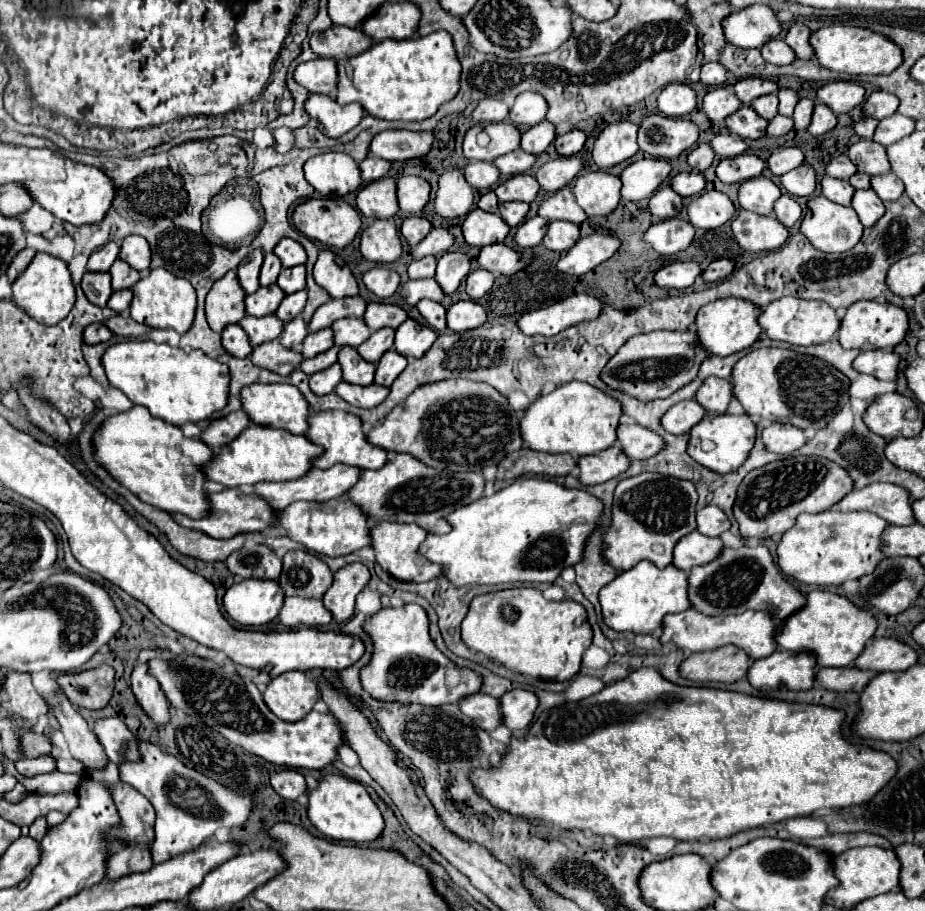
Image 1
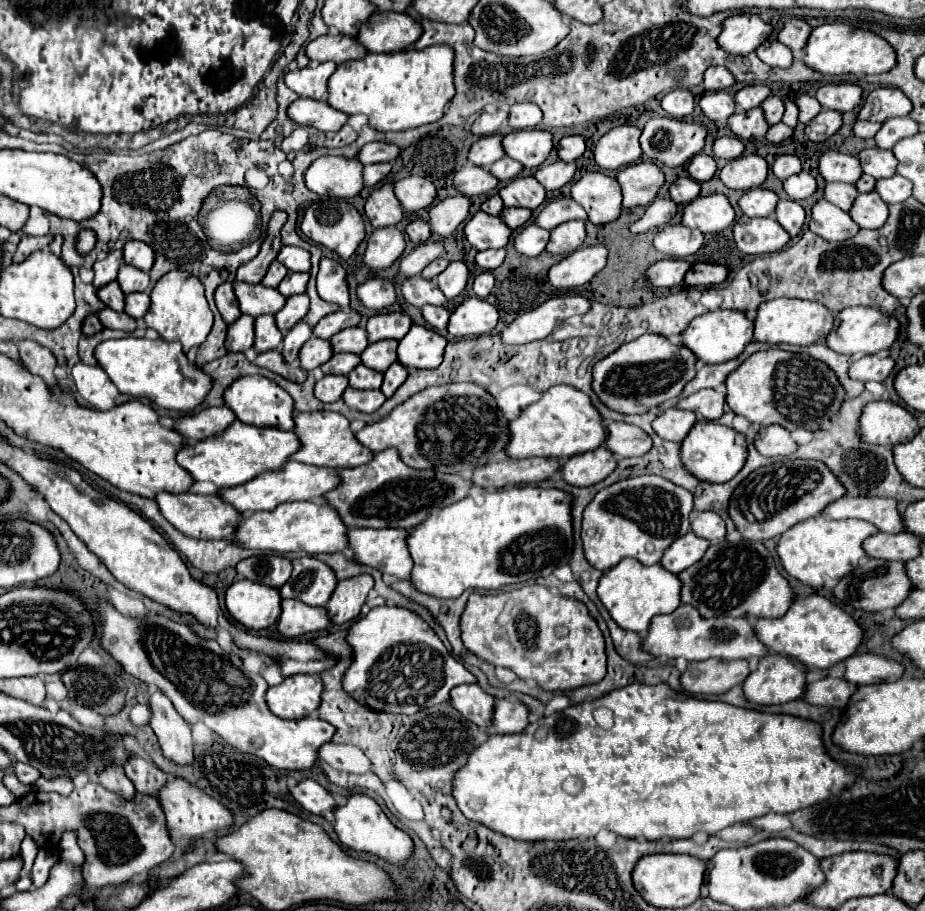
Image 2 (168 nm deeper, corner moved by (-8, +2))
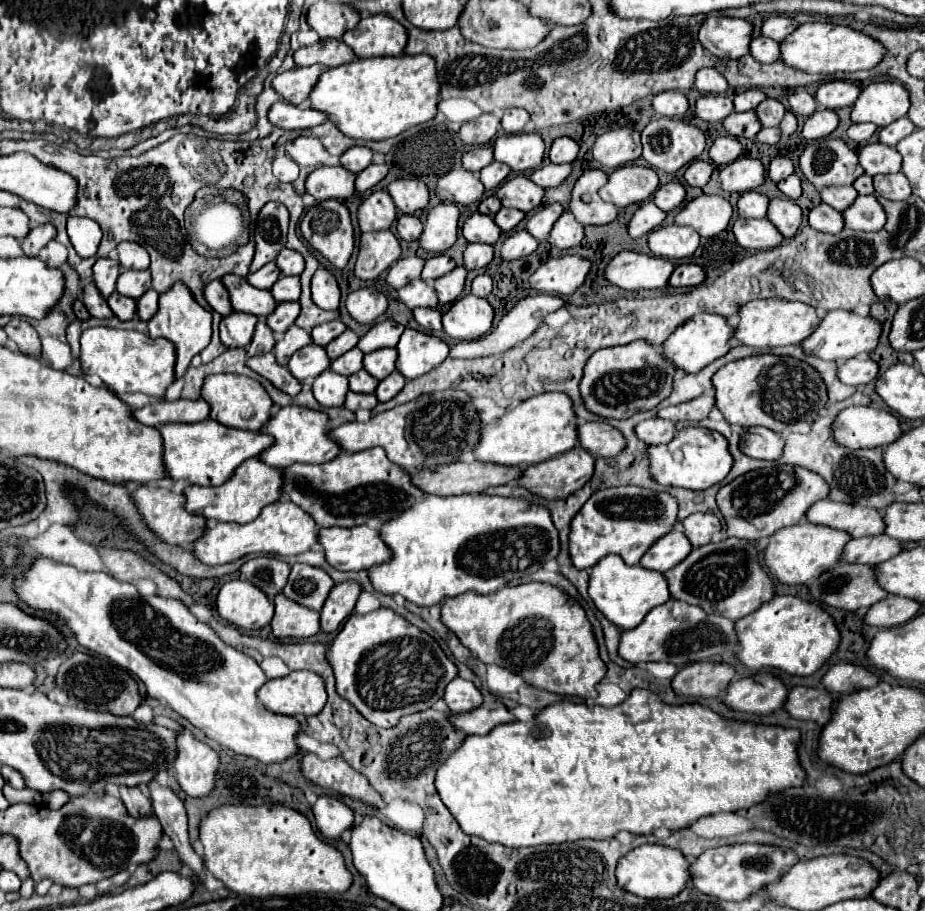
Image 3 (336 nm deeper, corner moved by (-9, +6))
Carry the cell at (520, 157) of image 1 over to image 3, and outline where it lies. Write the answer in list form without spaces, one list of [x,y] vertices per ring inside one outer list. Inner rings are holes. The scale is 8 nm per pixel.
[[[495,160],[495,162],[491,162],[489,166],[485,166],[479,174],[481,174],[481,182],[485,184],[485,188],[491,190],[491,188],[501,186],[501,184],[509,178],[511,168],[509,168],[507,164],[501,164],[501,162]]]

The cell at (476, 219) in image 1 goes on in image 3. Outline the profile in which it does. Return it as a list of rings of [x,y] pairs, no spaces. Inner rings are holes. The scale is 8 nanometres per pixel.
[[[473,212],[463,224],[463,236],[467,238],[467,242],[495,244],[497,238],[501,236],[501,230],[497,228],[497,224],[491,216],[485,216],[481,212]]]

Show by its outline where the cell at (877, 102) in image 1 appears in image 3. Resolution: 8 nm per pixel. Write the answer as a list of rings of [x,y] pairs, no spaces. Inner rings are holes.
[[[899,82],[869,84],[857,98],[851,120],[873,122],[879,128],[903,118],[909,110],[909,92]]]

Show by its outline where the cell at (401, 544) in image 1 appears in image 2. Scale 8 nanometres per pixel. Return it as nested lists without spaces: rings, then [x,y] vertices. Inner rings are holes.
[[[356,528],[348,532],[348,548],[356,564],[372,566],[382,574],[408,578],[412,558],[408,556],[408,548],[404,548],[404,536],[408,536],[408,530]]]

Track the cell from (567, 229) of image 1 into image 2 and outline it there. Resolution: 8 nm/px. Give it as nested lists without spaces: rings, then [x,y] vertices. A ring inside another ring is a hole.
[[[570,220],[560,226],[556,226],[550,232],[550,242],[546,246],[546,252],[550,254],[570,254],[572,250],[578,250],[586,238],[584,222],[582,220]]]

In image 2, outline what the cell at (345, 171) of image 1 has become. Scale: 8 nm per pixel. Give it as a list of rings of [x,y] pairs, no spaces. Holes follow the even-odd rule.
[[[320,156],[306,170],[306,186],[318,196],[352,198],[364,188],[362,168],[364,166],[356,158]]]

